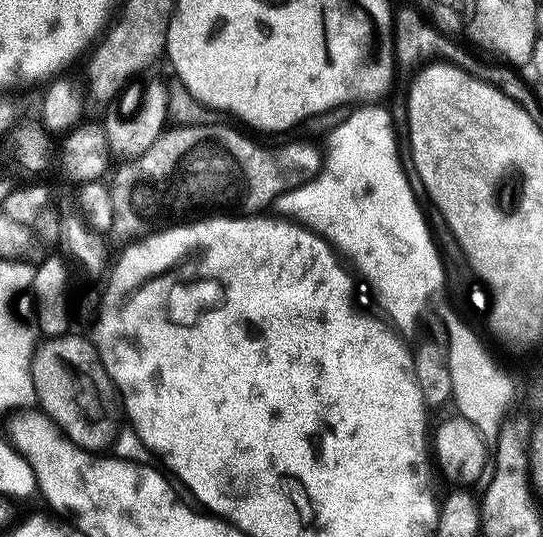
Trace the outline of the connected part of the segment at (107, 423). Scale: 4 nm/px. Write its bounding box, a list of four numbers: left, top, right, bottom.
[32,333,118,453]

